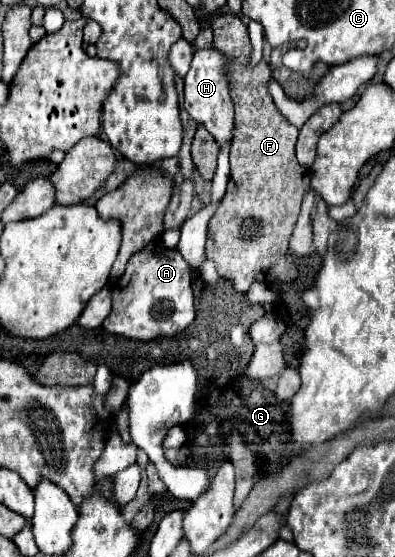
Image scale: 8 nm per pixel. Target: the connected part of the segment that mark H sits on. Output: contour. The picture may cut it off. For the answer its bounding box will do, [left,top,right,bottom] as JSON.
[185,48,233,144]

